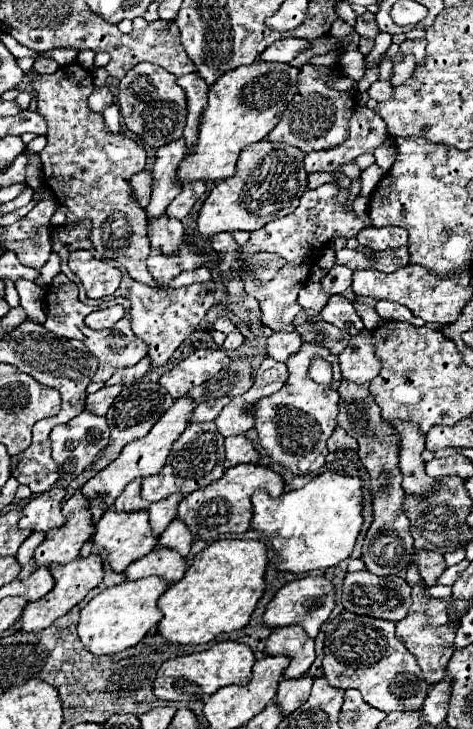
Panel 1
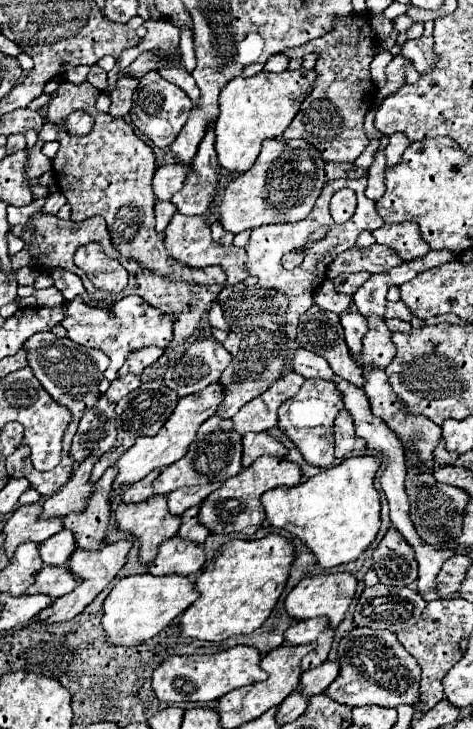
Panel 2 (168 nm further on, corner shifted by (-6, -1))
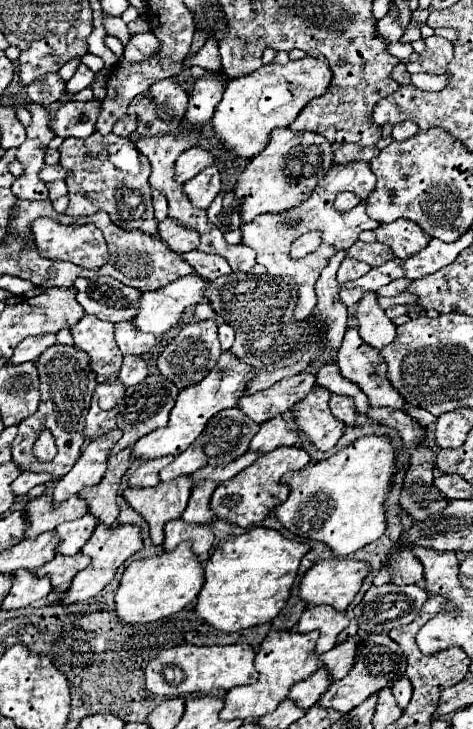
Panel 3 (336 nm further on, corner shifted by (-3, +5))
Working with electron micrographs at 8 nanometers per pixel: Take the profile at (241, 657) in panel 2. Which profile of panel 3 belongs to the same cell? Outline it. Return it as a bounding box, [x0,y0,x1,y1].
[146,644,258,696]

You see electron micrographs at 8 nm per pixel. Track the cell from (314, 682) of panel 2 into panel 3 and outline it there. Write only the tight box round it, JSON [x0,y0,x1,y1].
[318,636,362,680]

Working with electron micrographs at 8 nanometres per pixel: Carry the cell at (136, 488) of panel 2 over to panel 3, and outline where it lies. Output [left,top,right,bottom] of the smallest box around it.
[128,456,174,488]

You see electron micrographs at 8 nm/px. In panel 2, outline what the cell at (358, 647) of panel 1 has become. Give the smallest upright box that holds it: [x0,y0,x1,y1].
[327,628,421,708]

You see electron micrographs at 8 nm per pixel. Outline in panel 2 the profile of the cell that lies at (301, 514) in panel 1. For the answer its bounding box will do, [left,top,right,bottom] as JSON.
[261,456,381,568]

